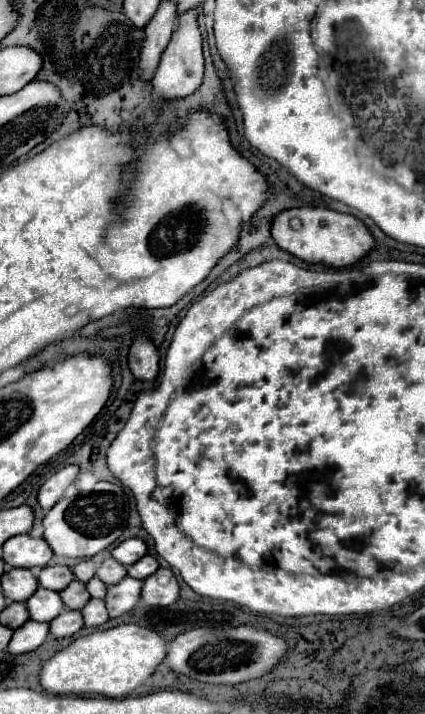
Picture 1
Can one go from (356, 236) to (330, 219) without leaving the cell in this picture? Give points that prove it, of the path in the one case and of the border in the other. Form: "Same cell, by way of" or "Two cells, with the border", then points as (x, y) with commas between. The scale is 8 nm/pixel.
Same cell, by way of (348, 220)

